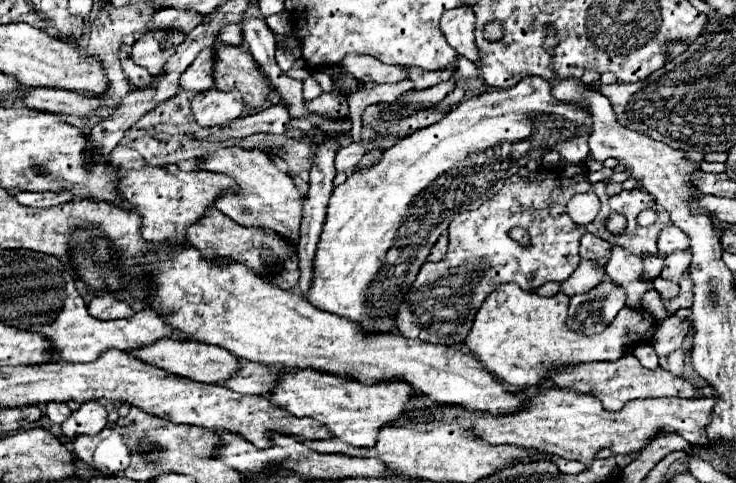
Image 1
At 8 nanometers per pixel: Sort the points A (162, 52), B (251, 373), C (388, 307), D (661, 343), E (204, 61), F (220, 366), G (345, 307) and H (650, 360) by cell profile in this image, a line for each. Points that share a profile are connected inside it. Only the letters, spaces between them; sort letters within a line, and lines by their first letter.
A
B
C G
D
E
F
H

